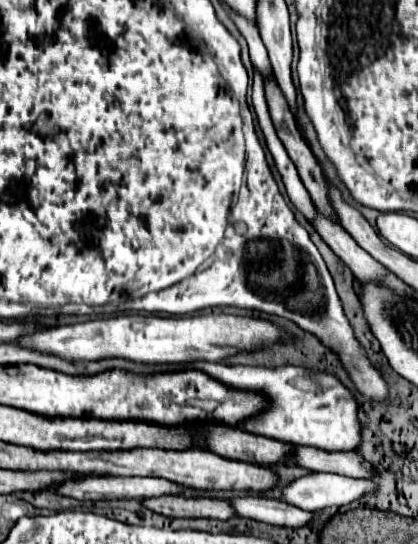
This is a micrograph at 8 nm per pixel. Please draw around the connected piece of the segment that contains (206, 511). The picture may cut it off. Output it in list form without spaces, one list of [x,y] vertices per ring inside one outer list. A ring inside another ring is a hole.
[[[165,496],[141,500],[149,510],[167,518],[215,518],[231,520],[235,518],[235,508],[225,500],[209,498],[185,498],[185,496]]]

